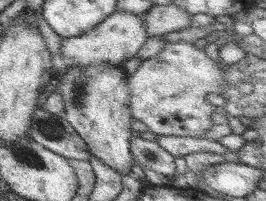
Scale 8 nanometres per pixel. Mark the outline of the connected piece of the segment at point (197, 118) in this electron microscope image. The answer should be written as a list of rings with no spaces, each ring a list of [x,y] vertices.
[[[177,41],[165,43],[155,57],[142,60],[134,73],[126,75],[126,85],[130,115],[145,124],[149,132],[156,136],[201,138],[202,134],[214,125],[211,121],[214,106],[207,102],[205,96],[220,94],[220,88],[224,86],[224,74],[220,69],[220,62],[208,58],[204,50],[194,46],[193,42]]]

